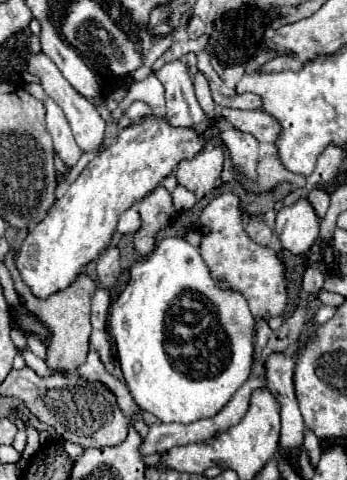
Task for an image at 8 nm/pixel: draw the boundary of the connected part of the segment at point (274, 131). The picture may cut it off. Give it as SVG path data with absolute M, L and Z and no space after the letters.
M221 109L219 117L227 121L231 127L243 133L251 133L261 143L275 143L281 133L279 123L269 117L265 111L243 111L243 109Z

